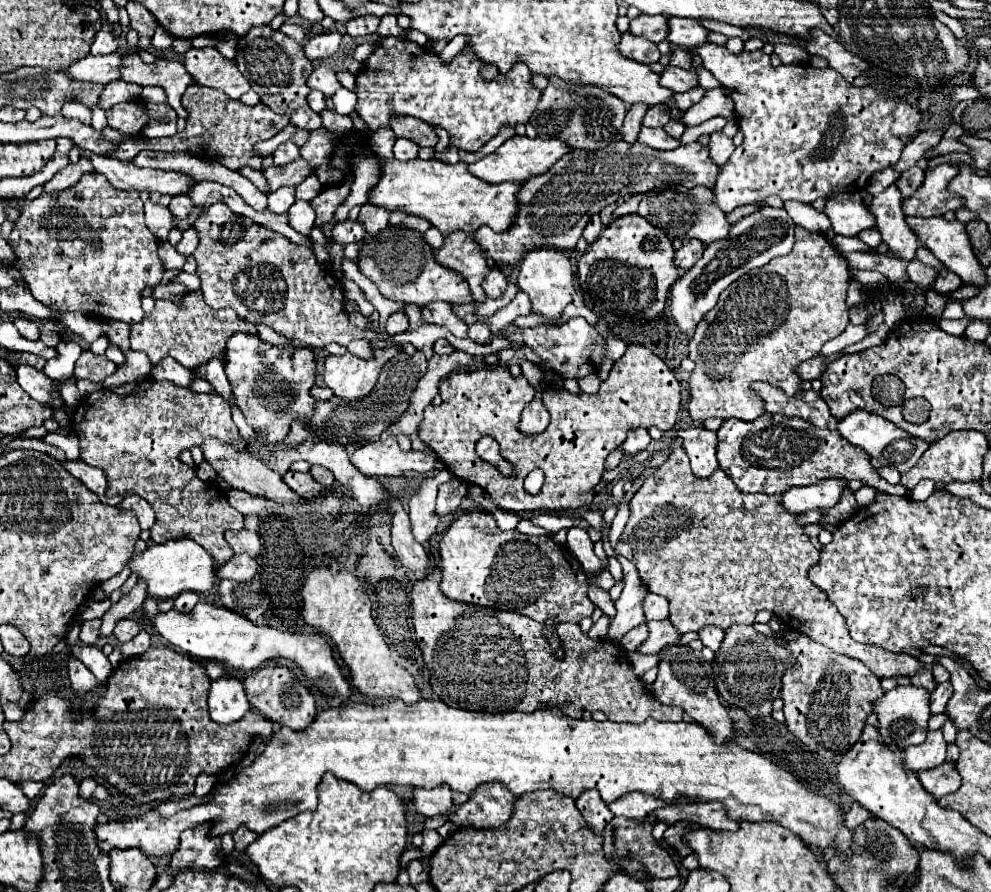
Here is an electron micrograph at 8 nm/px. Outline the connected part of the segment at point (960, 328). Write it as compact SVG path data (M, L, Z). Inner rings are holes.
M967 316L959 320L941 319L937 325L940 329L943 329L945 333L951 333L951 335L963 335L963 333L965 333L965 327L967 327L972 320L973 319L970 319Z

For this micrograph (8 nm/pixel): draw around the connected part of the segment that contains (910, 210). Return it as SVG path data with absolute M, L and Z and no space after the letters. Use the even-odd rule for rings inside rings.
M943 163L925 171L925 181L911 197L901 201L901 209L909 217L941 217L947 211L963 207L963 199L947 193L947 181L957 175L957 167Z

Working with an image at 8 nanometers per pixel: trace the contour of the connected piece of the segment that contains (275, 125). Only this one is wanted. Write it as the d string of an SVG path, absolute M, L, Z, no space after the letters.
M193 83L185 89L183 97L181 97L183 107L189 111L187 117L187 127L183 133L177 133L173 137L165 137L165 145L159 145L159 139L151 139L149 143L139 143L139 141L123 141L113 153L111 157L119 157L123 161L131 161L135 157L135 153L143 151L143 149L155 149L155 151L185 151L191 155L199 155L199 157L207 157L207 159L215 159L221 161L221 165L227 165L229 169L237 171L241 167L253 167L253 169L261 169L263 163L261 159L253 153L253 145L257 141L263 139L271 139L273 135L277 135L283 127L289 125L289 117L287 113L275 113L271 111L267 105L259 103L255 107L247 107L237 99L227 97L223 91L219 89L211 89L199 83Z

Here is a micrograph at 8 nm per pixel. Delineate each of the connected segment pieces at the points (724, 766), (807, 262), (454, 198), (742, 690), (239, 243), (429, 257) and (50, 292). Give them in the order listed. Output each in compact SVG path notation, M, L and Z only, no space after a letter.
M421 699L415 705L405 705L403 701L391 701L387 705L343 705L321 711L315 721L303 729L293 731L287 727L279 727L265 749L257 755L257 759L237 773L233 779L221 783L213 801L207 805L195 805L187 811L181 811L173 817L161 817L157 813L145 813L139 817L127 817L127 821L107 821L105 825L95 825L97 841L103 853L111 849L129 849L139 847L147 855L171 855L179 847L179 835L185 829L199 827L205 821L213 823L211 833L223 835L233 833L239 825L247 825L257 835L267 829L295 817L303 811L313 811L317 808L318 793L315 785L321 781L325 773L333 773L339 779L345 779L357 785L363 791L371 791L377 785L419 785L419 787L435 787L447 783L451 789L461 793L473 793L477 785L497 781L507 787L513 795L523 795L527 791L537 789L553 789L571 799L577 799L585 789L597 789L605 803L615 801L631 791L639 791L665 803L679 803L681 797L687 797L691 803L709 803L719 801L725 805L727 815L731 819L745 821L775 821L795 833L805 845L813 845L821 851L833 847L837 855L851 859L851 839L853 829L845 827L845 811L831 799L821 793L807 789L793 773L785 771L763 753L753 753L731 743L715 743L715 737L703 729L699 723L663 723L655 719L647 719L645 723L613 723L613 721L595 721L595 719L571 719L563 715L559 709L537 709L533 713L477 713L465 711L445 705L443 701L427 701Z
M797 225L797 227L795 227L795 245L793 245L793 249L791 249L789 255L777 257L775 261L769 261L763 269L755 269L755 273L747 273L747 277L739 277L739 281L735 281L735 285L729 285L729 287L721 293L721 297L719 297L715 309L711 309L711 311L699 321L699 325L697 325L697 329L695 329L695 335L693 335L691 341L689 341L689 359L695 361L695 369L693 369L691 379L689 379L689 397L691 397L691 401L689 401L689 415L691 415L693 423L695 423L695 425L701 425L705 419L711 419L711 417L719 417L719 419L735 417L735 419L741 419L741 421L755 421L757 417L761 417L761 415L765 413L765 401L763 401L763 399L755 393L755 389L751 387L755 381L765 381L765 383L769 383L769 385L775 385L775 387L783 389L789 397L795 397L797 393L801 393L801 381L803 381L803 379L797 375L797 367L799 367L803 361L807 361L807 359L815 357L815 355L819 355L819 353L821 353L821 347L823 347L829 339L837 337L837 335L847 327L847 323L849 323L849 309L847 309L847 305L845 305L849 281L851 281L851 277L849 277L849 271L847 271L847 259L841 257L841 255L835 251L835 247L831 245L831 241L829 241L823 233L811 233L811 231L807 231L807 229L803 229L803 227Z
M381 159L381 175L377 185L369 191L369 203L383 207L387 211L405 211L427 219L443 235L463 229L465 233L475 233L481 225L489 225L493 231L505 231L517 213L515 195L519 183L499 183L491 185L479 181L467 171L467 163L443 163L439 159L411 159L395 161Z
M733 625L725 631L723 645L713 659L715 685L725 703L745 709L751 717L771 715L771 703L779 697L781 675L793 657L775 641L775 637L759 635L751 625Z
M215 203L207 209L205 215L201 215L195 221L195 227L199 231L199 247L195 249L193 257L197 259L197 275L201 279L201 291L205 295L205 303L213 309L231 307L237 311L239 319L249 321L253 325L267 325L279 335L285 335L295 345L307 345L307 347L325 347L329 343L347 345L353 339L385 339L383 335L375 331L361 331L353 327L343 313L343 287L337 279L331 277L331 273L317 261L313 249L299 247L291 243L287 237L281 237L279 233L271 233L271 237L261 235L261 243L253 245L253 229L265 231L261 225L255 225L251 219L233 213L227 205Z
M389 225L379 235L367 235L363 239L367 249L359 253L359 271L369 277L383 297L399 303L427 305L433 301L445 303L467 303L471 301L471 291L467 281L463 281L455 271L439 265L433 259L433 249L423 241L421 233L407 229L405 225Z
M87 173L75 189L59 197L41 195L23 207L9 243L19 261L19 269L33 297L55 311L81 311L91 317L117 319L125 323L141 321L141 291L161 283L165 267L157 257L157 237L145 225L143 201L135 191L115 189L101 173Z

